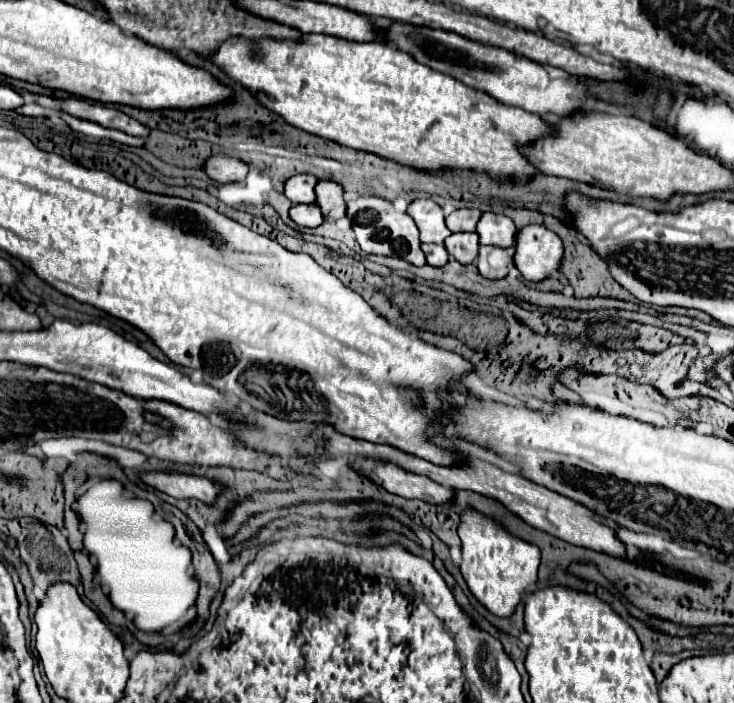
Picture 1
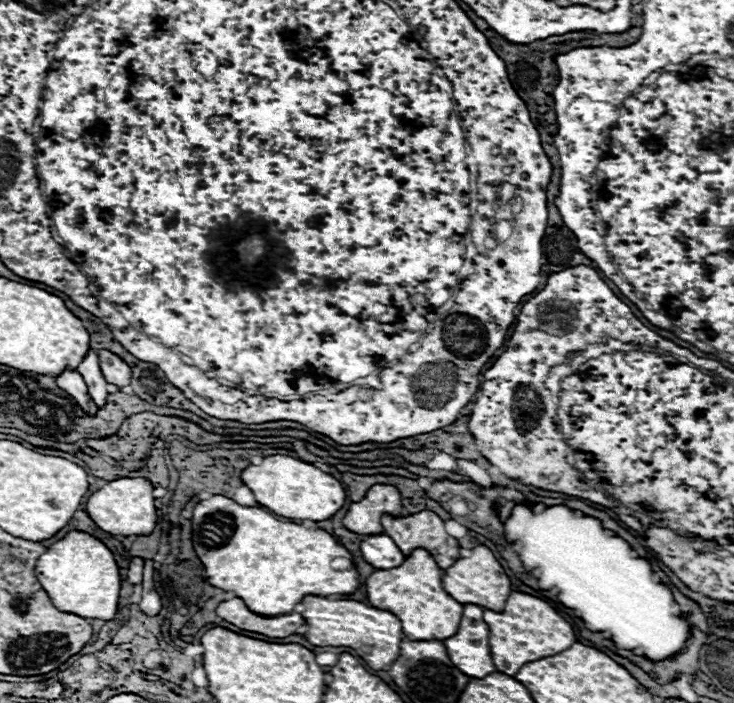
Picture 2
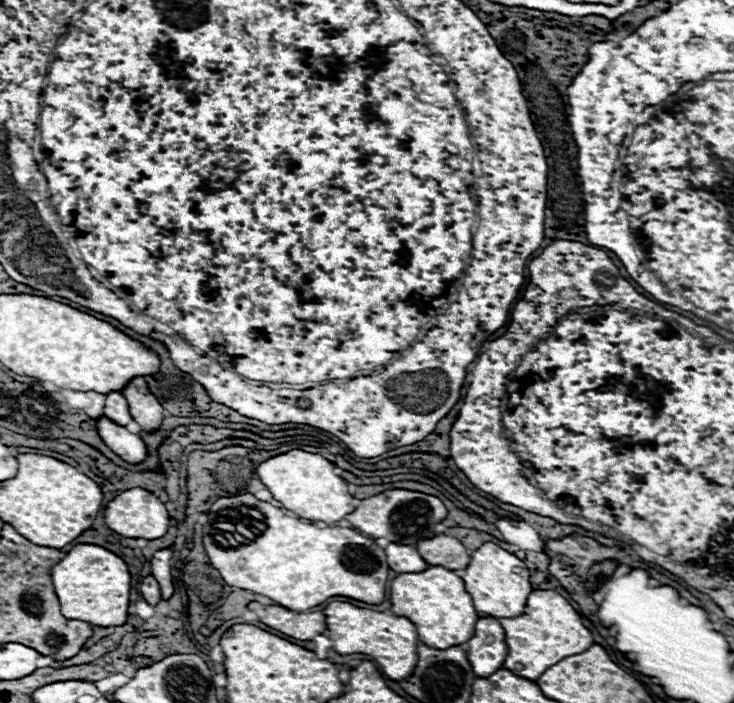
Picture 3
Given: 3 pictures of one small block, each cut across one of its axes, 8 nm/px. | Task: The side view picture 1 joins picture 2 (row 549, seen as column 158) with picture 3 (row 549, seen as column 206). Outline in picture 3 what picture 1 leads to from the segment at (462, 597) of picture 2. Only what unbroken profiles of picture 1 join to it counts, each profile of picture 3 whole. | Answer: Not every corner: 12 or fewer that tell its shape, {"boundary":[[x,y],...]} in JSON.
{"boundary":[[486,542],[460,572],[478,614],[524,614],[530,570]]}

